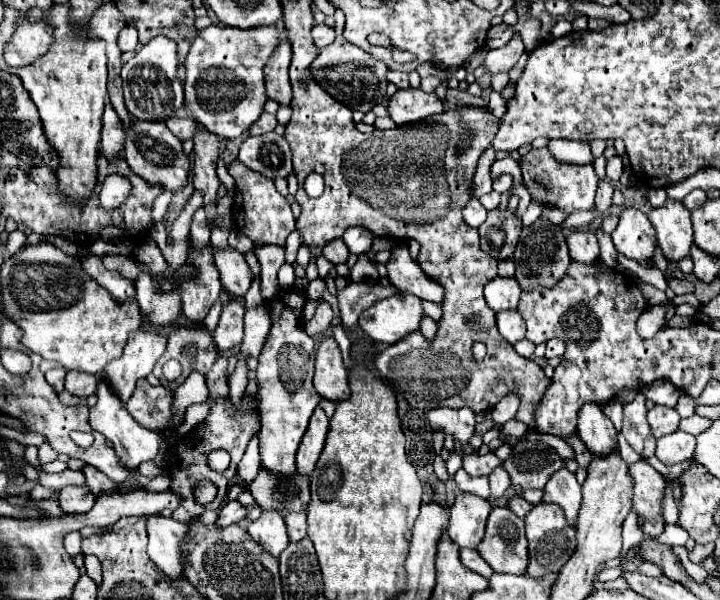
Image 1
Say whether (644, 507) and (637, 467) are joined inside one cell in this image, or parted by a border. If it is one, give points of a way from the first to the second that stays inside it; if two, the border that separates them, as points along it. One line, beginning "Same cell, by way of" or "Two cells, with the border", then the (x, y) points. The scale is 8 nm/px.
Same cell, by way of (642, 505)

